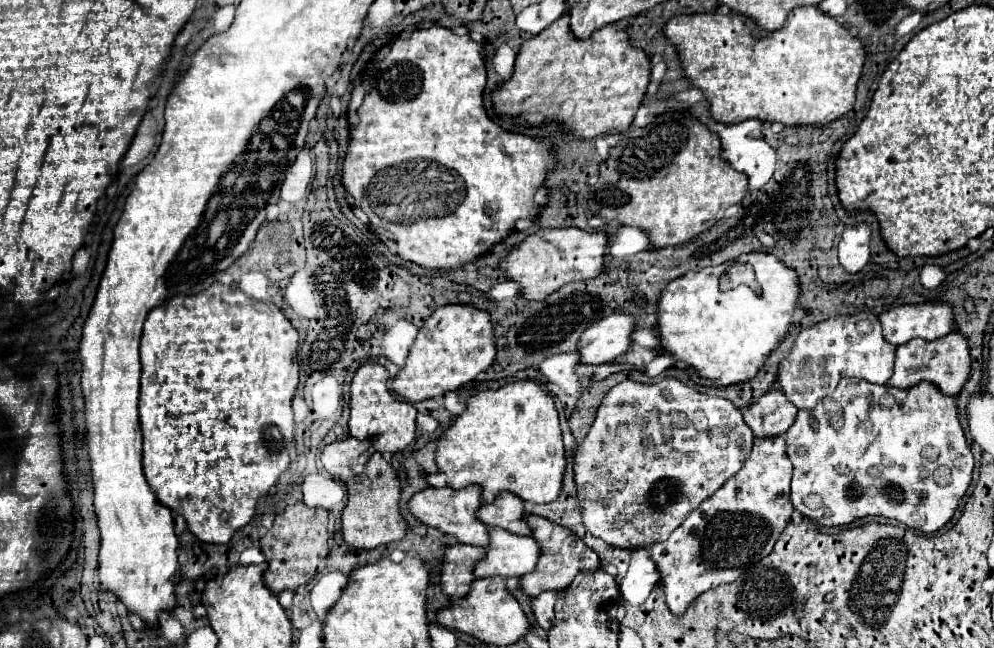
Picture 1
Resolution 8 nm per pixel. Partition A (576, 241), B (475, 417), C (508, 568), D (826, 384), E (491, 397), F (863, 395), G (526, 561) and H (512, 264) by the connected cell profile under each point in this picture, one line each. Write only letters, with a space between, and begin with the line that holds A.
A H
B E
C G
D
F

